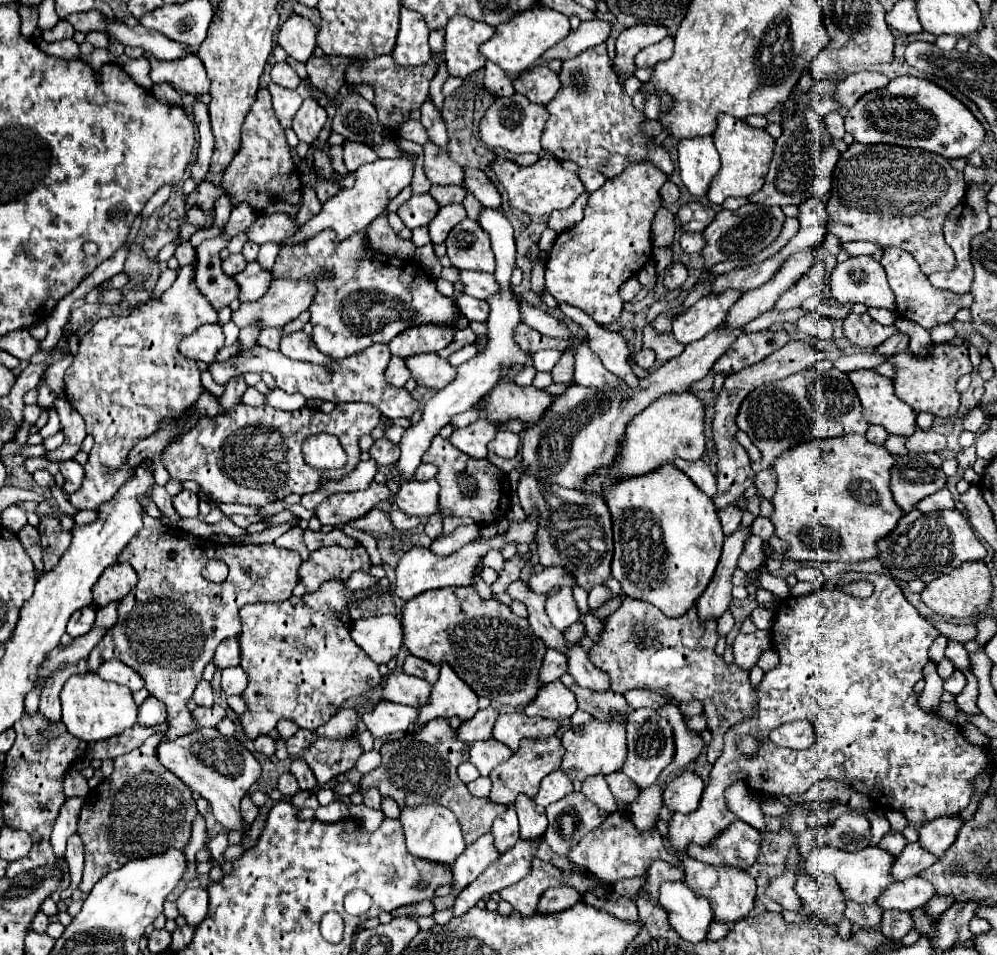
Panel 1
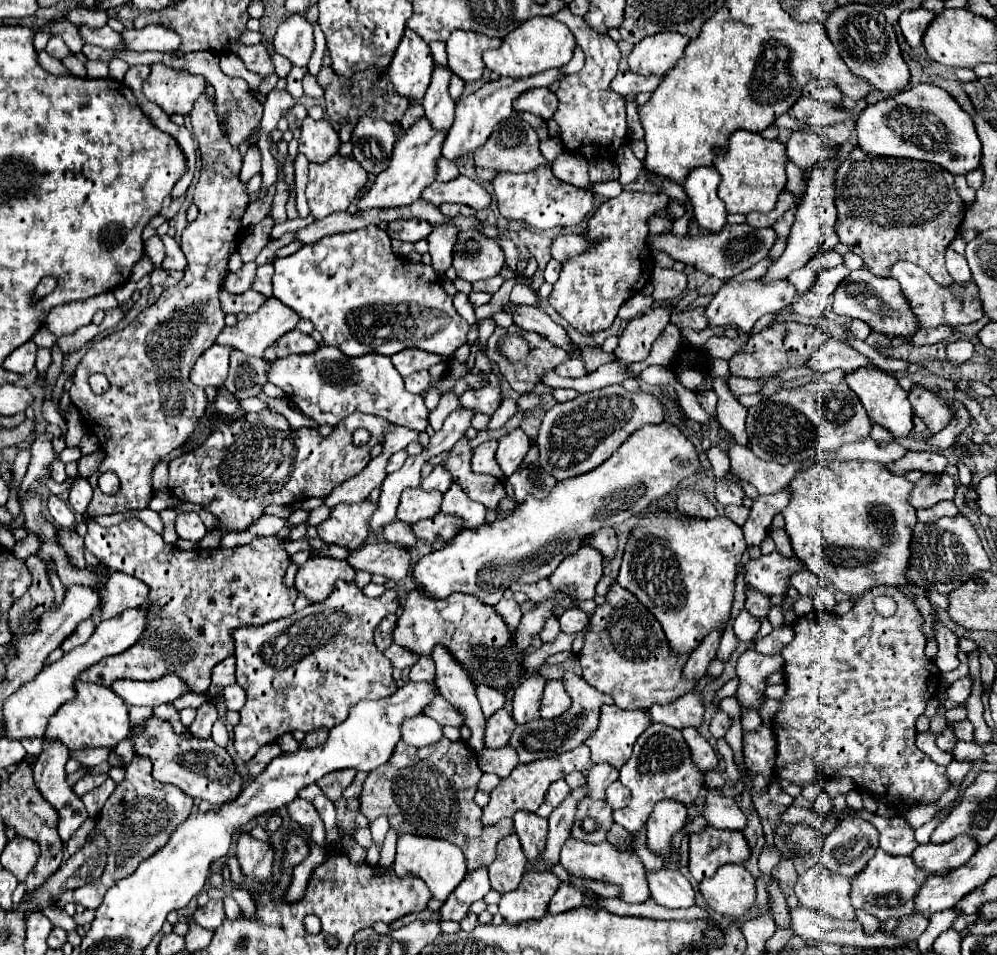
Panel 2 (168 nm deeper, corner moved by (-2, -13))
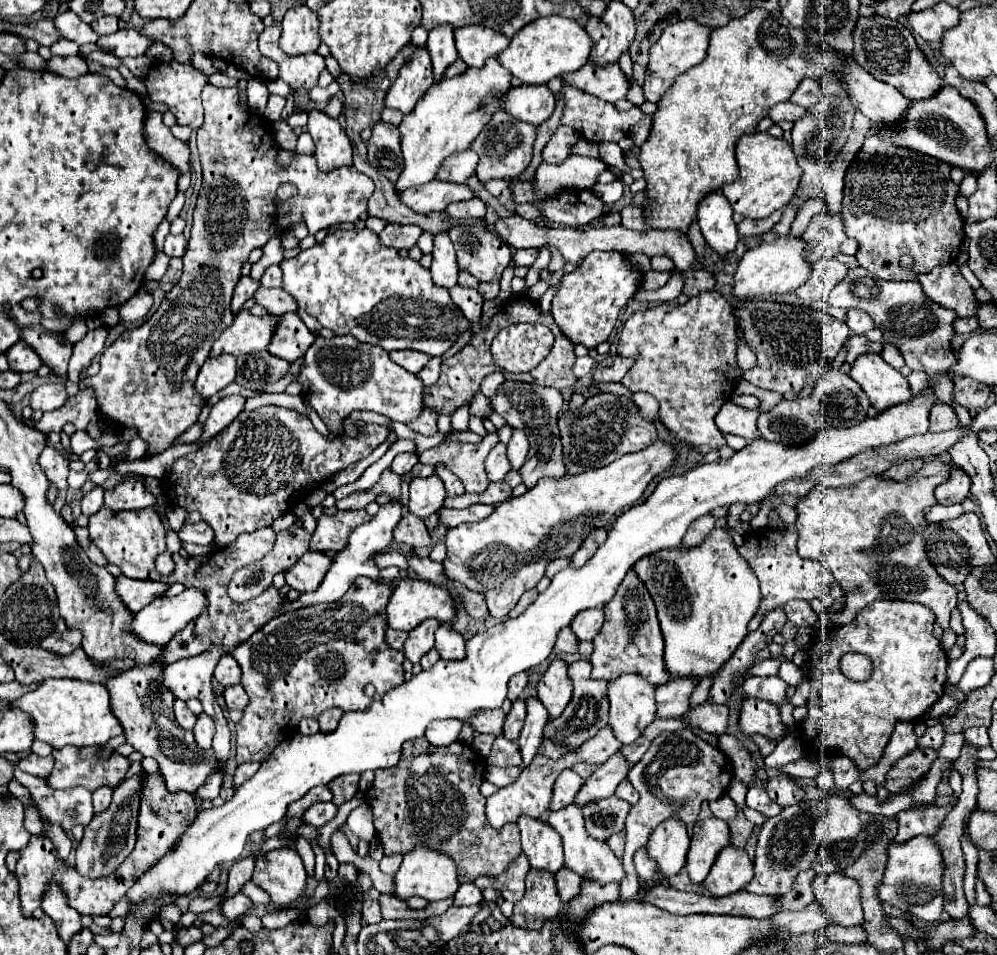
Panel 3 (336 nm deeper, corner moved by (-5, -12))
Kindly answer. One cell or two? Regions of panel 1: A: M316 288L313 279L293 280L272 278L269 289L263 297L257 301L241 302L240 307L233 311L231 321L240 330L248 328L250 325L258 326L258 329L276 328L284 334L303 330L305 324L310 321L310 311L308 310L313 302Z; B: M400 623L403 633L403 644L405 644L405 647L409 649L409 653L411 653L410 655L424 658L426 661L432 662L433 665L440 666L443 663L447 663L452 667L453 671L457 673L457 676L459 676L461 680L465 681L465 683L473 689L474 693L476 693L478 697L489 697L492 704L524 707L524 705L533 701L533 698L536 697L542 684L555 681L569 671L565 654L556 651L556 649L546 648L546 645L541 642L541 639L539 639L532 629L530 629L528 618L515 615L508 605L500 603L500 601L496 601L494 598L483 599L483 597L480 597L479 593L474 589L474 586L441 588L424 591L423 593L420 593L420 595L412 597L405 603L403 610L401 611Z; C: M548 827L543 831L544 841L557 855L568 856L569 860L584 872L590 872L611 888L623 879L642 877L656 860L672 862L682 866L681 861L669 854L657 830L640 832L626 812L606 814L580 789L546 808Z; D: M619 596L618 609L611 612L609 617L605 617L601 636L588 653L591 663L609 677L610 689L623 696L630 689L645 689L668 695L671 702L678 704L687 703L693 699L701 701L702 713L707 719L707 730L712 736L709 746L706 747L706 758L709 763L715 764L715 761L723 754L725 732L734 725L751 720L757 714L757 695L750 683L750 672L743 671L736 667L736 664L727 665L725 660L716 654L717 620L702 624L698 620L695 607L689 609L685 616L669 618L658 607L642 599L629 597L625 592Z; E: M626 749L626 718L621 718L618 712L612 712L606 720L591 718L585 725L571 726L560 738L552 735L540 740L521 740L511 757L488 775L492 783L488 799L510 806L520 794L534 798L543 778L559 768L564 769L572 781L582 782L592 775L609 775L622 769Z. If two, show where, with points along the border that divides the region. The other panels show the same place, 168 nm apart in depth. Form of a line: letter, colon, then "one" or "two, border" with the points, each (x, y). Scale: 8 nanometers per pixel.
A: two, border (307, 310), (303, 310), (280, 329)
B: two, border (546, 648), (537, 673), (537, 680), (541, 684)
C: two, border (606, 814), (602, 823), (587, 832), (568, 851), (568, 855)
D: one
E: two, border (561, 738), (564, 747), (561, 760), (562, 767)

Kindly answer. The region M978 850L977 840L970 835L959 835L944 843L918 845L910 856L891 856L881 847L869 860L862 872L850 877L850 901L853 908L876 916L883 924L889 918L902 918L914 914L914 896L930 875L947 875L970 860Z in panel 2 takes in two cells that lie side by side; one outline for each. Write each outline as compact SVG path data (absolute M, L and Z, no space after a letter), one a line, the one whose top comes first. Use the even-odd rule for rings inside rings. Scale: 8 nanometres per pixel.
M959 835L944 843L918 845L911 854L913 863L930 875L947 875L970 860L978 850L977 840L970 835Z
M881 847L869 860L862 872L850 877L850 901L853 908L864 910L868 914L876 916L883 924L889 918L902 918L905 915L914 914L914 896L917 890L923 887L924 881L930 876L922 868L918 868L910 856L891 856L885 853Z

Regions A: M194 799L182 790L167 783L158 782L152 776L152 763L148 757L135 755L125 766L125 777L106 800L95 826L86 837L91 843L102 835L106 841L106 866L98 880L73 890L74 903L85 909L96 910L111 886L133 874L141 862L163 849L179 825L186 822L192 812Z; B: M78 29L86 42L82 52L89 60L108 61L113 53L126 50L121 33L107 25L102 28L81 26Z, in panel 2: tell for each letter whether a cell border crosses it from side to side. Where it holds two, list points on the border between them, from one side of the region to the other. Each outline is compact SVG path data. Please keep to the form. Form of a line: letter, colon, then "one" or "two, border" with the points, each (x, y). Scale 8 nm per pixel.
A: one
B: two, border (86, 43), (110, 49), (113, 52)

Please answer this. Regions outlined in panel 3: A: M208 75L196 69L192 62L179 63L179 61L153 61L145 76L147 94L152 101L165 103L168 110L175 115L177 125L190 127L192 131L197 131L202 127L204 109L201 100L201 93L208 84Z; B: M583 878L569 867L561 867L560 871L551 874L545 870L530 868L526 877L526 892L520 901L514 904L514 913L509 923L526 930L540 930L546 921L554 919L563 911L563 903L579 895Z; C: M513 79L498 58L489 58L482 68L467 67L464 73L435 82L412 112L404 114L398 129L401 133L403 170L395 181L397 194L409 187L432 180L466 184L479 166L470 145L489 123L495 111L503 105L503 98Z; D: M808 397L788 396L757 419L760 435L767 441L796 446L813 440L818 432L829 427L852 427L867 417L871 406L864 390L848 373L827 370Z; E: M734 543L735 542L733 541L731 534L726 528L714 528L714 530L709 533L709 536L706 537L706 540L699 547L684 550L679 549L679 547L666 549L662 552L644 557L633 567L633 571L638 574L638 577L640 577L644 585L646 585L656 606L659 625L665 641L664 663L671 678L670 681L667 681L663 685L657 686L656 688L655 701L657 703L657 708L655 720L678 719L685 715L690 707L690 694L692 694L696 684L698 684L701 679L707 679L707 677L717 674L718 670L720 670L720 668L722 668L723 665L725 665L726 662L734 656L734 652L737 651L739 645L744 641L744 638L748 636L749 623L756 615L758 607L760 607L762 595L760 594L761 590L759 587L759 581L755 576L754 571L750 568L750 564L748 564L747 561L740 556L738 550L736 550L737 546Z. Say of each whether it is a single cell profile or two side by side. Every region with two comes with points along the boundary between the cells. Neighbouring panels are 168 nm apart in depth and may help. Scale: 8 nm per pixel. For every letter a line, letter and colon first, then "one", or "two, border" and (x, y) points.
A: one
B: two, border (555, 874), (556, 889), (559, 898), (563, 902)
C: two, border (468, 150), (464, 149), (450, 154), (439, 165), (433, 177), (434, 179)
D: one
E: two, border (671, 680), (678, 677), (688, 677), (698, 681)

